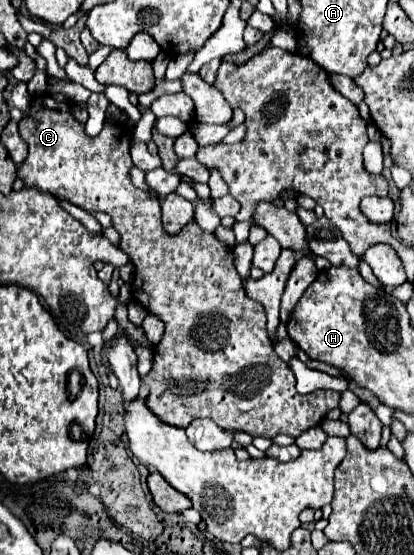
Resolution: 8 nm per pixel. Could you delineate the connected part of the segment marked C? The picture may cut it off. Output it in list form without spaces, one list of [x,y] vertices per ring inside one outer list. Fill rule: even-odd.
[[[50,94],[34,96],[30,112],[18,122],[20,136],[28,144],[28,156],[18,168],[18,178],[24,180],[26,188],[50,192],[60,200],[68,200],[78,208],[94,214],[106,212],[112,218],[112,226],[120,232],[120,248],[128,252],[136,266],[132,280],[132,296],[148,312],[156,314],[166,322],[166,332],[160,344],[154,348],[154,364],[146,376],[148,384],[148,408],[160,416],[166,424],[186,428],[196,418],[210,418],[224,430],[244,430],[252,436],[274,438],[276,434],[298,436],[338,406],[340,392],[316,390],[312,394],[296,392],[296,378],[286,362],[282,362],[266,330],[266,314],[260,304],[250,300],[244,292],[242,280],[234,268],[232,248],[220,244],[214,234],[202,232],[196,222],[186,224],[180,234],[172,236],[164,232],[160,222],[160,202],[144,190],[138,190],[130,180],[130,130],[126,124],[104,120],[104,128],[98,136],[90,138],[84,124],[76,120],[68,102],[64,108]]]

